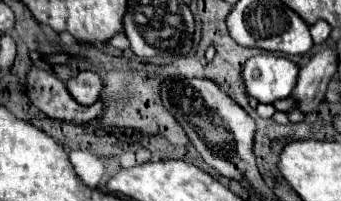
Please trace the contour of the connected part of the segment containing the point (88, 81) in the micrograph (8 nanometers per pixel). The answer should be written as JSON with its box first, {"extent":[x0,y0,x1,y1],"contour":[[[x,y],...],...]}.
{"extent":[66,72,104,106],"contour":[[[80,72],[78,76],[70,78],[66,84],[68,92],[72,94],[72,98],[82,104],[82,106],[90,106],[100,98],[100,92],[104,88],[100,74],[96,72]]]}

